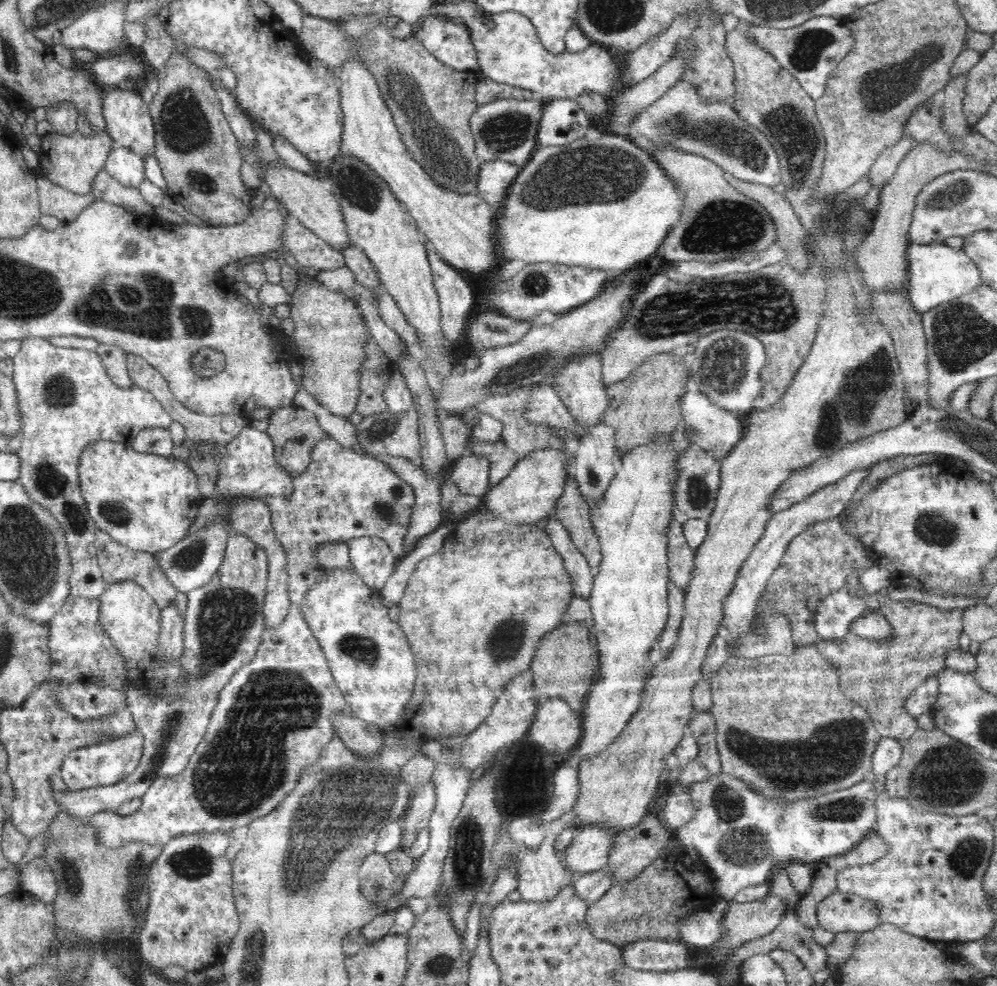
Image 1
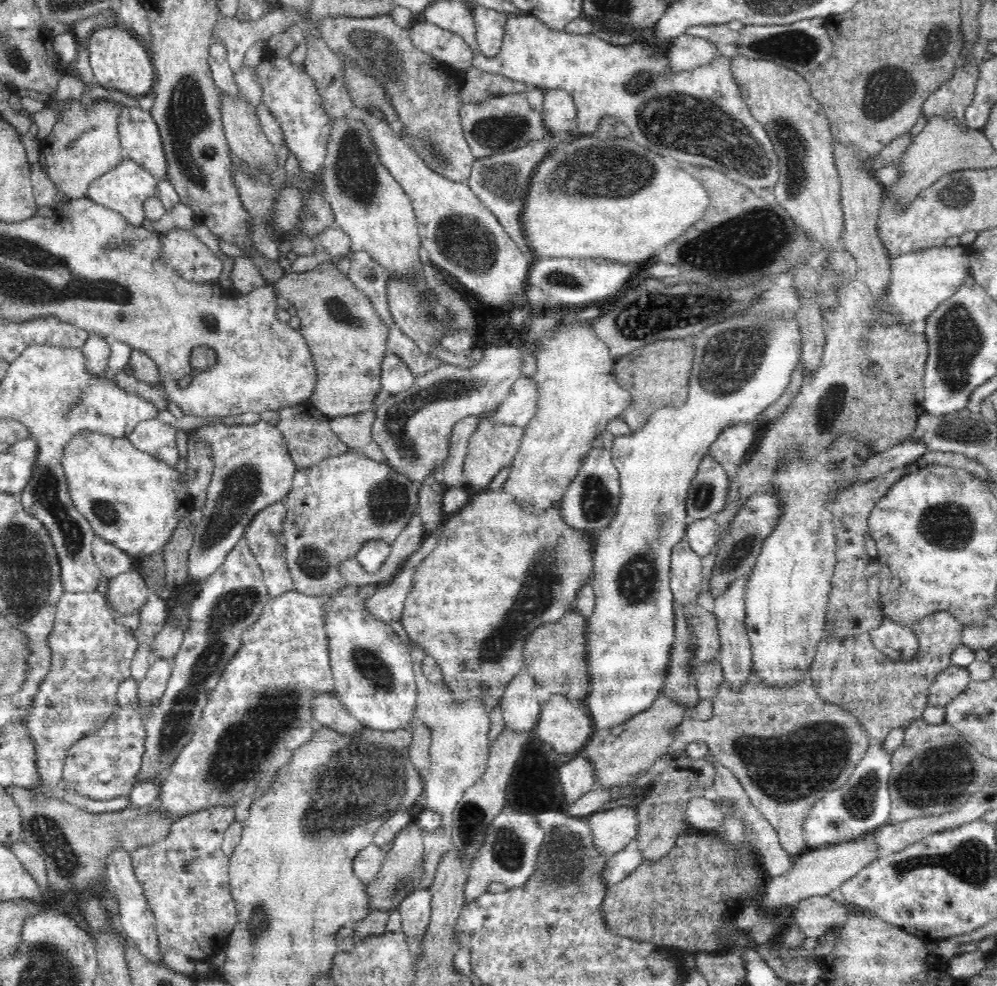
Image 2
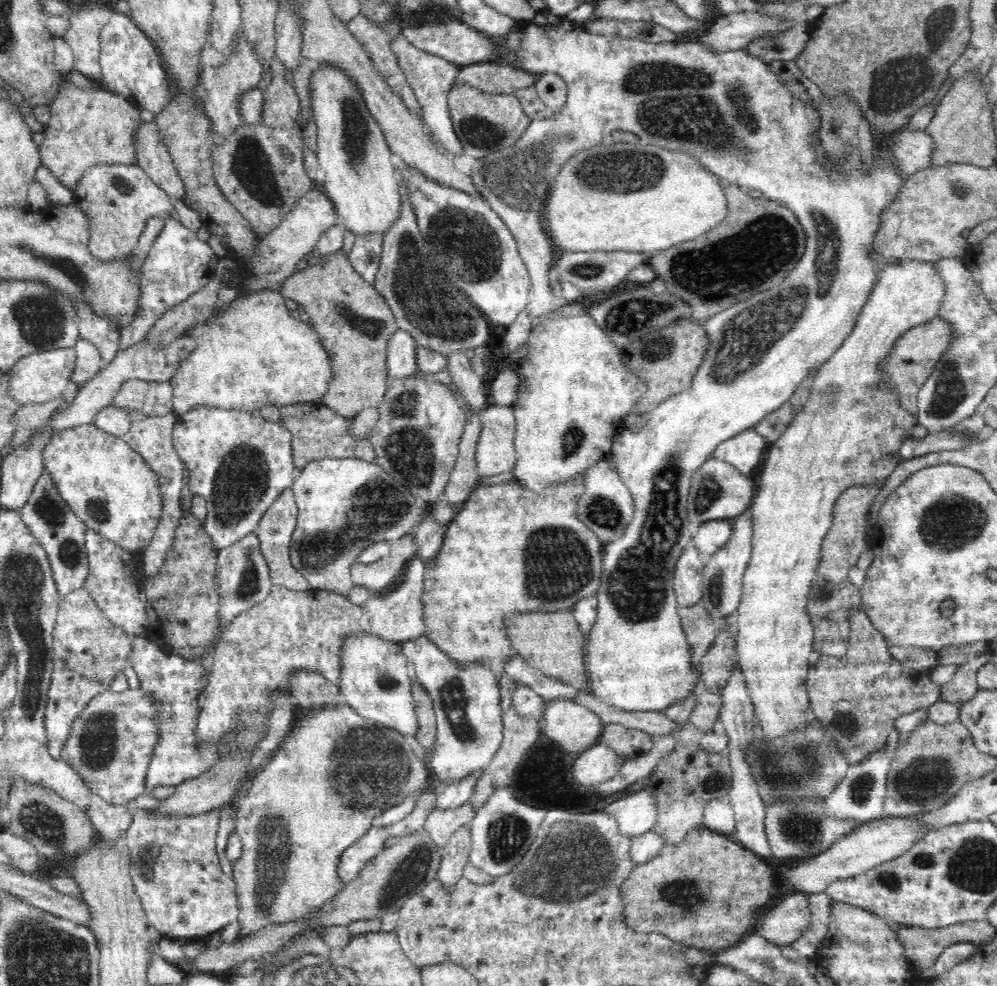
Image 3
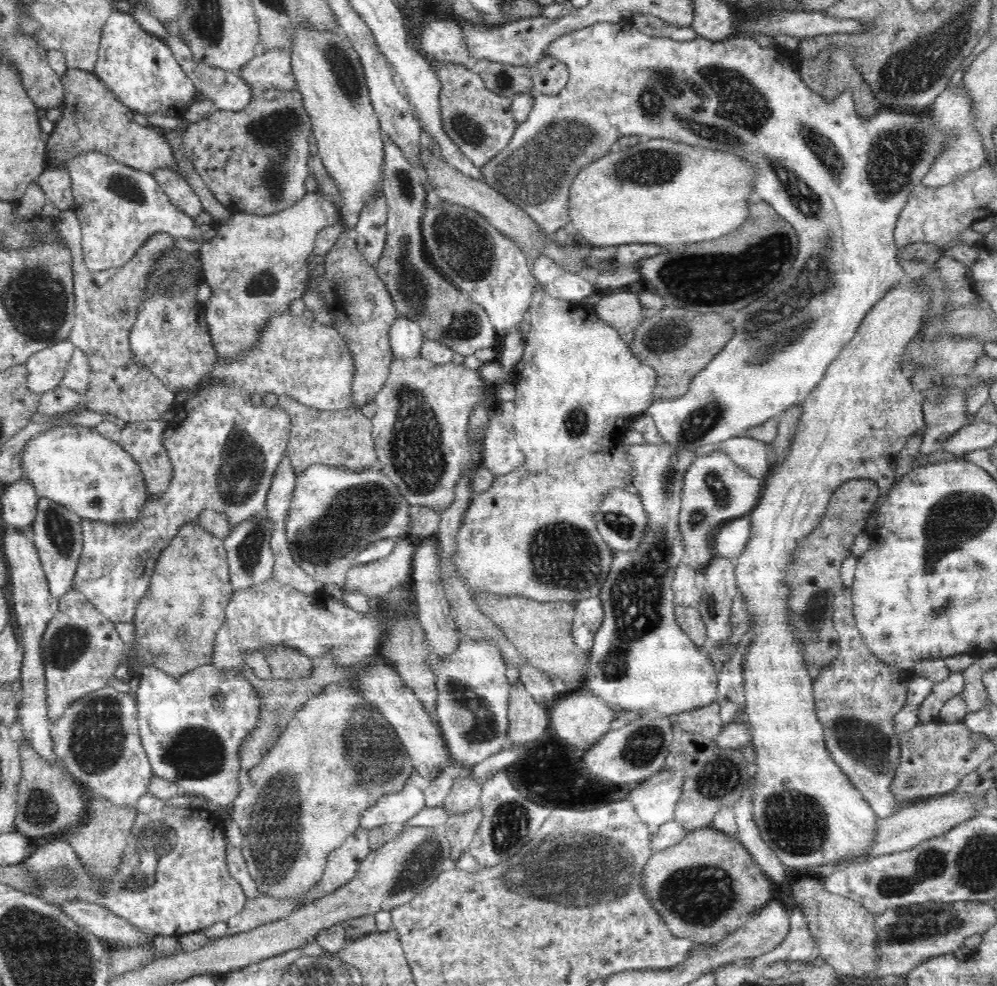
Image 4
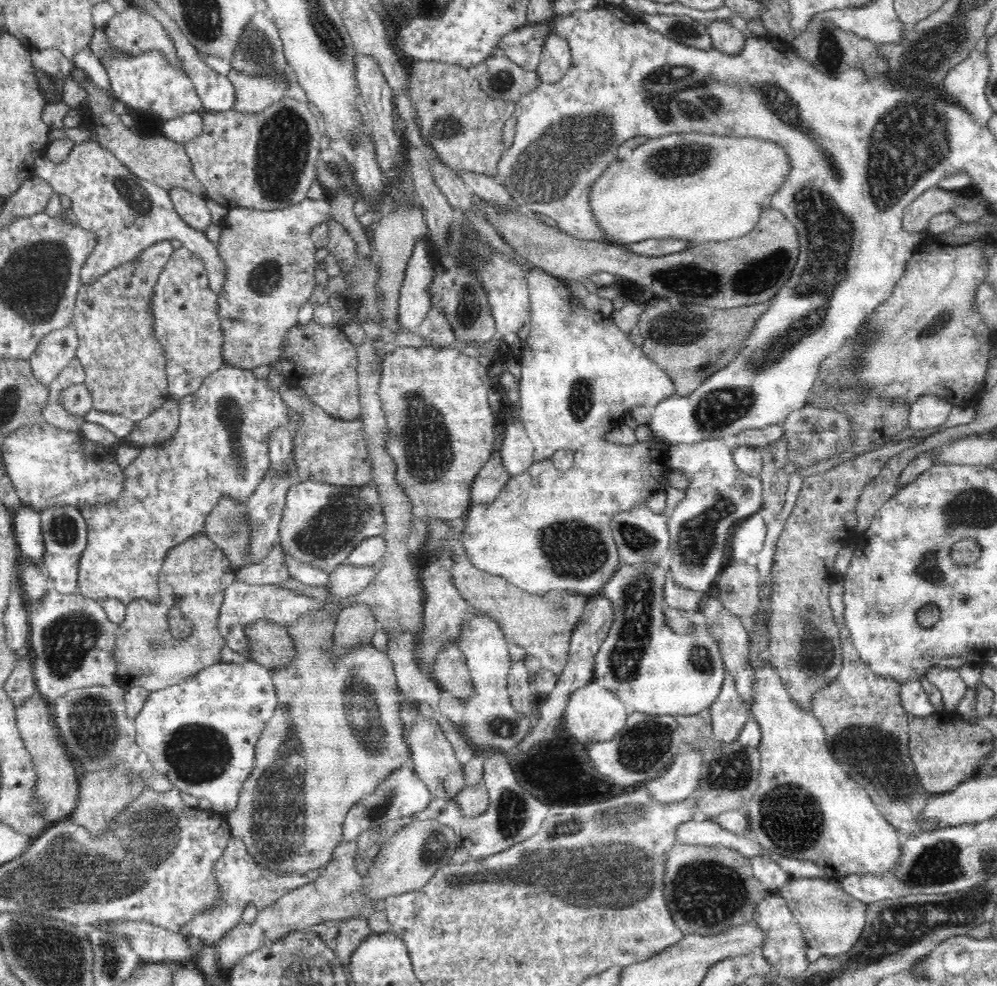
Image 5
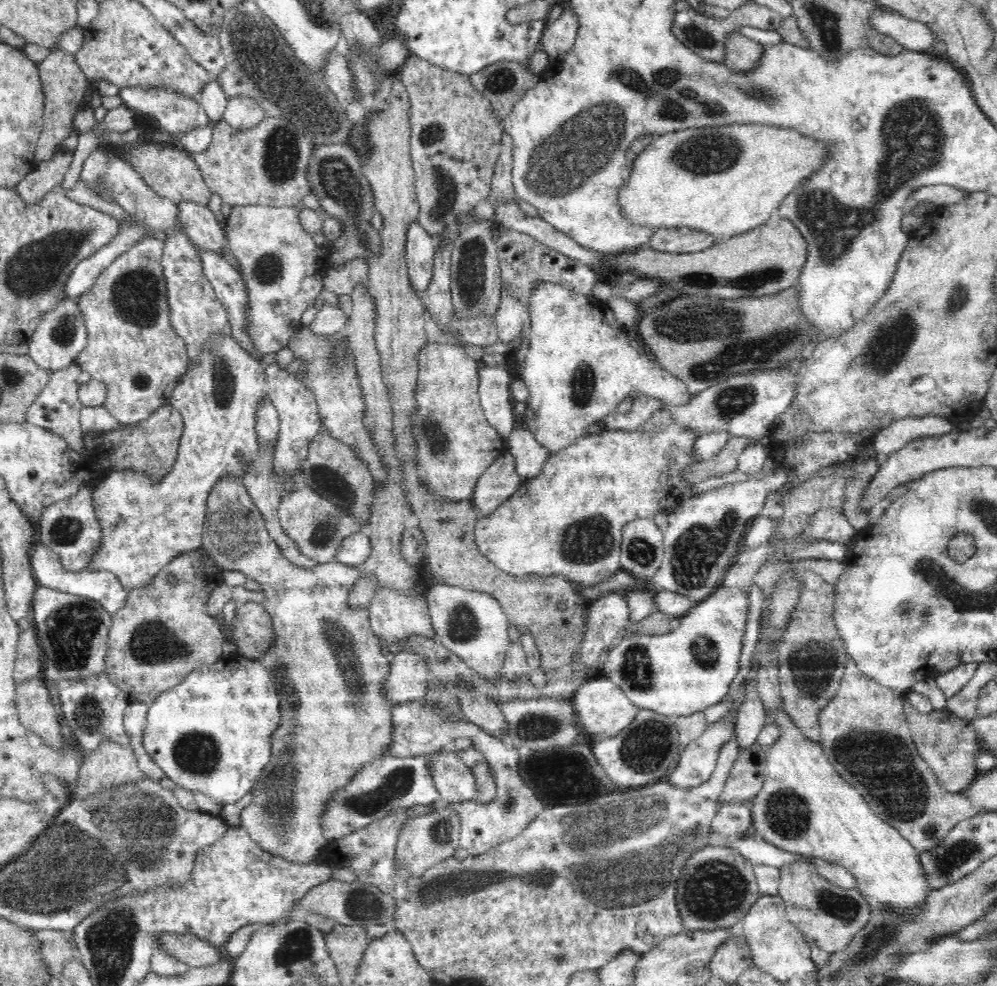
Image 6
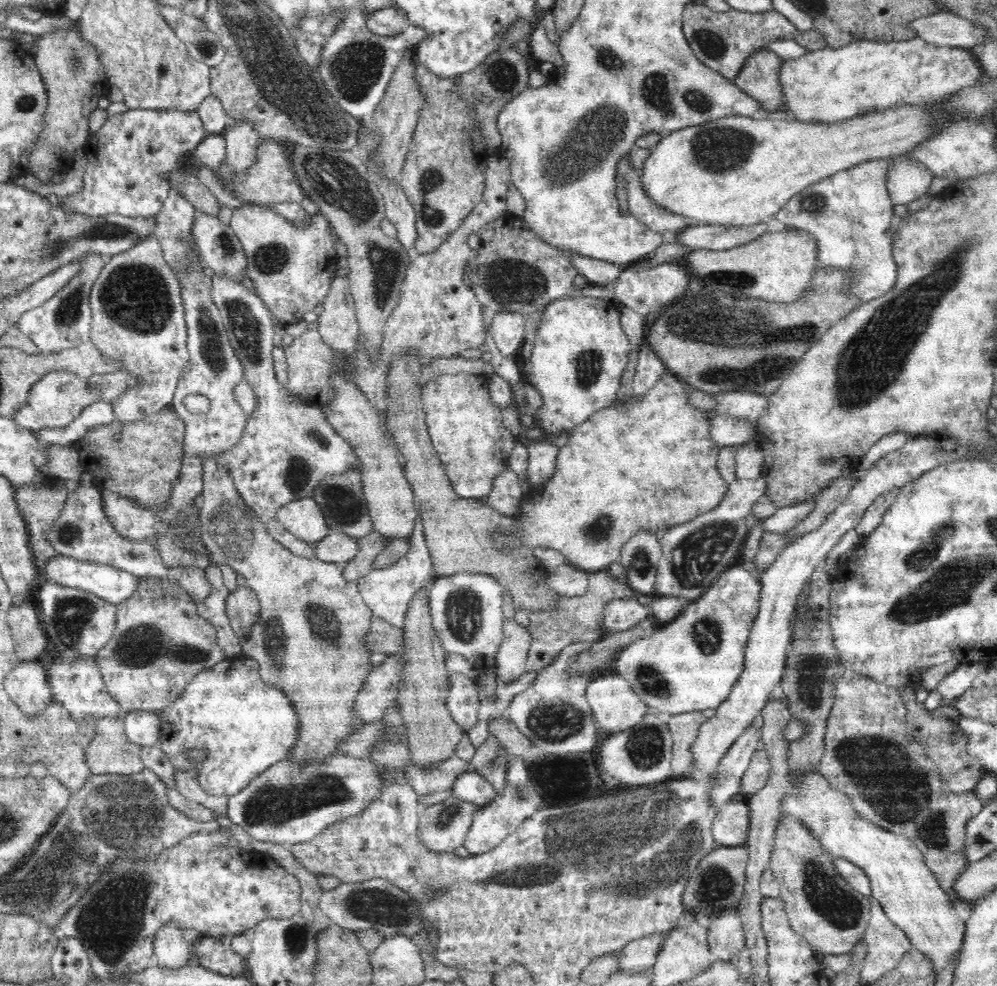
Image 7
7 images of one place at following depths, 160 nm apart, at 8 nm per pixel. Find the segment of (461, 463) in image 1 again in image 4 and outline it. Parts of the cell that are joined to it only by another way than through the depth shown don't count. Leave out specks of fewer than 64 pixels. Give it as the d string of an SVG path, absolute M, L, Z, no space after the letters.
M500 401L498 408L489 411L489 425L482 442L481 462L496 477L508 474L524 465L525 458L515 439L513 416L515 401Z

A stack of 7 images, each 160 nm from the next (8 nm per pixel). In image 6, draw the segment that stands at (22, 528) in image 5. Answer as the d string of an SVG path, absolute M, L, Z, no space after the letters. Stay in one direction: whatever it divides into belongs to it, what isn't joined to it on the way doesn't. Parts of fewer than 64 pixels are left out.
M36 544L31 548L30 553L31 567L33 575L38 585L42 585L54 590L61 590L68 594L90 598L101 604L111 615L116 614L128 598L129 591L119 582L116 575L106 570L92 572L91 570L82 570L82 572L68 572L63 570L60 559L54 551L51 551L44 544Z

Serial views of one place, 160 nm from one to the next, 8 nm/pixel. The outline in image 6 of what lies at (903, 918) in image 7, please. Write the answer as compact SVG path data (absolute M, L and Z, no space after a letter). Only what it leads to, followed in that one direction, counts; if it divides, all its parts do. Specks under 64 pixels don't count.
M784 709L776 710L776 714L773 714L771 719L776 726L779 726L779 737L774 741L774 744L768 746L766 750L766 780L764 781L762 790L750 803L753 816L752 833L782 850L795 852L796 854L812 858L823 858L832 864L836 863L842 865L846 870L849 870L851 875L856 879L857 890L861 891L866 898L869 898L874 906L884 906L884 908L889 908L890 913L896 912L899 916L907 916L910 917L910 919L922 917L922 912L924 912L923 900L932 888L928 886L922 874L922 865L919 863L918 851L912 846L912 843L908 842L892 825L886 823L884 819L878 817L878 815L870 809L870 805L866 803L866 800L864 800L862 794L858 792L858 789L854 788L854 785L846 783L846 780L841 778L840 774L834 769L833 764L826 758L821 743L808 739L808 737L800 731L798 725L794 724L794 721L792 721L790 715L788 715Z

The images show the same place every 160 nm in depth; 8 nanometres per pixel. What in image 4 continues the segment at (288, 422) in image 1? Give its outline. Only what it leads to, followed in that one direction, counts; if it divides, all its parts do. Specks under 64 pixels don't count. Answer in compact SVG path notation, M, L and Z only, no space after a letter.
M279 396L278 406L287 412L291 420L291 434L287 455L298 475L313 464L324 464L350 471L378 467L372 421L361 409L323 411L304 406L291 396Z

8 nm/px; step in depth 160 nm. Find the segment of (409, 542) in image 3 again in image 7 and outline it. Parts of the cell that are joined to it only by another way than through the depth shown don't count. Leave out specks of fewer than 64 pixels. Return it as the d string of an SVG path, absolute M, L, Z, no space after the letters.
M204 458L202 460L202 465L204 465L204 474L202 474L203 490L201 492L201 512L200 517L200 529L201 529L201 543L205 546L207 550L207 556L212 563L227 564L235 569L237 574L242 574L246 578L246 585L250 587L259 598L260 601L260 616L252 628L252 633L250 637L242 641L241 653L243 653L247 658L254 660L260 668L260 675L264 683L281 690L286 696L286 699L292 704L292 707L296 709L297 717L299 720L297 741L295 745L290 749L286 758L289 760L295 760L295 762L308 762L308 760L324 760L328 756L336 756L339 754L338 746L350 736L352 732L356 732L358 728L361 728L364 724L362 721L354 715L355 713L355 703L357 702L358 696L360 695L360 688L364 686L364 682L371 676L373 666L370 661L370 655L372 654L369 650L369 644L367 644L367 638L369 636L370 630L370 620L372 620L373 612L371 608L366 606L363 596L358 588L357 582L350 582L346 580L344 576L344 568L341 564L335 562L322 562L316 558L304 558L303 556L296 556L292 554L290 550L284 548L284 545L278 543L274 540L274 537L270 536L266 525L260 521L260 518L256 516L256 513L246 506L246 503L242 501L236 485L234 485L234 479L232 475L228 473L228 469L222 467L220 463L211 458Z

